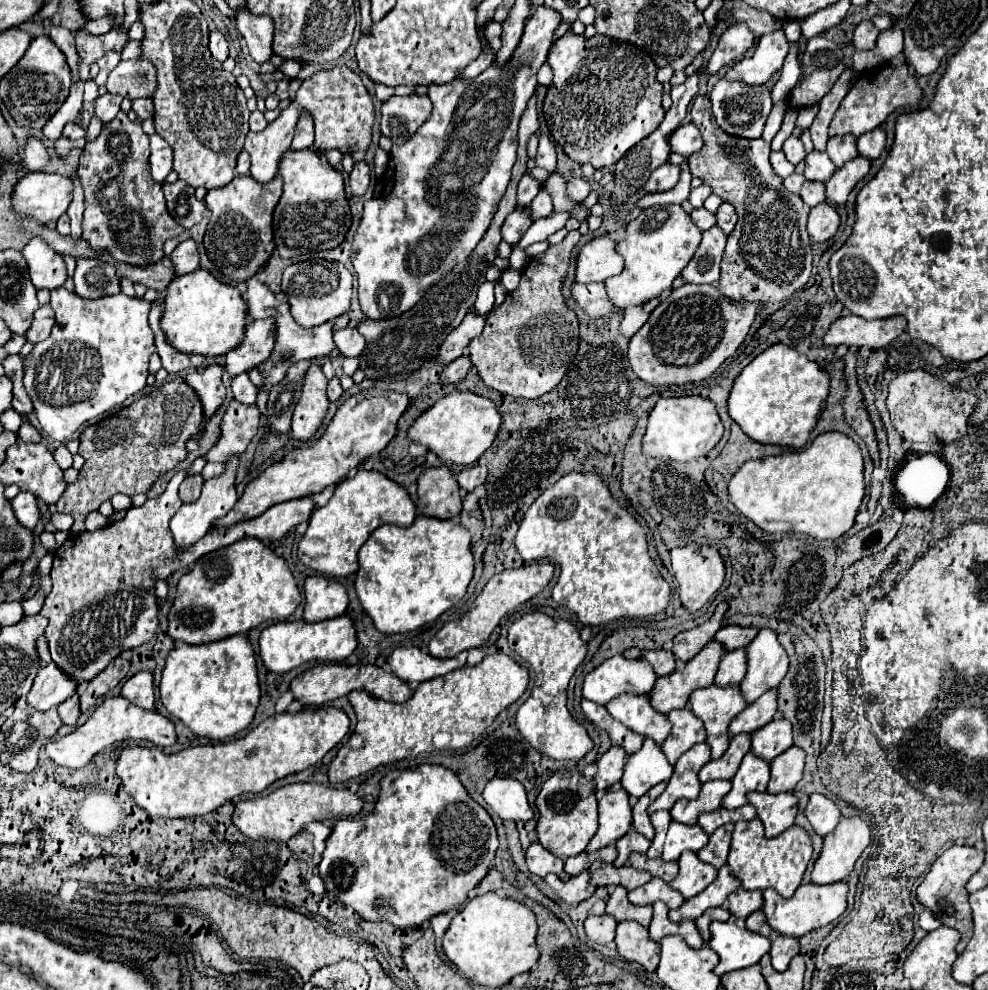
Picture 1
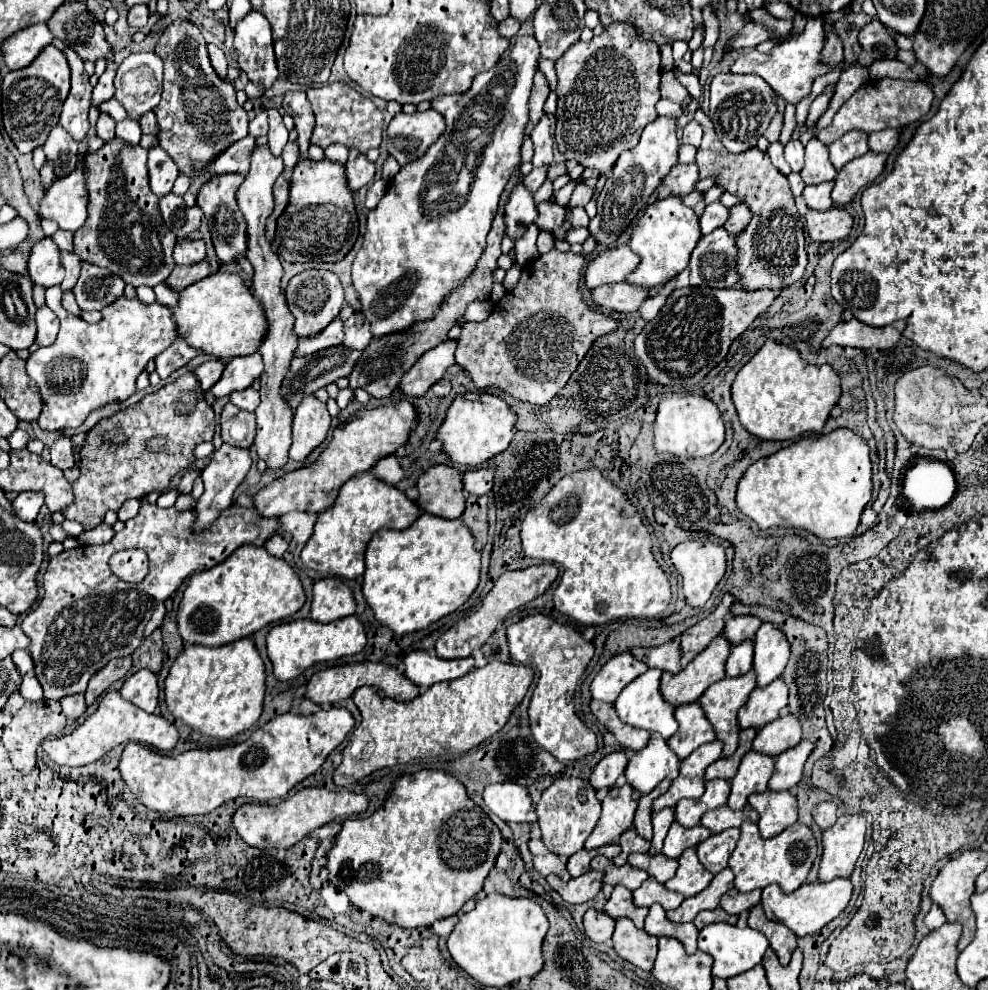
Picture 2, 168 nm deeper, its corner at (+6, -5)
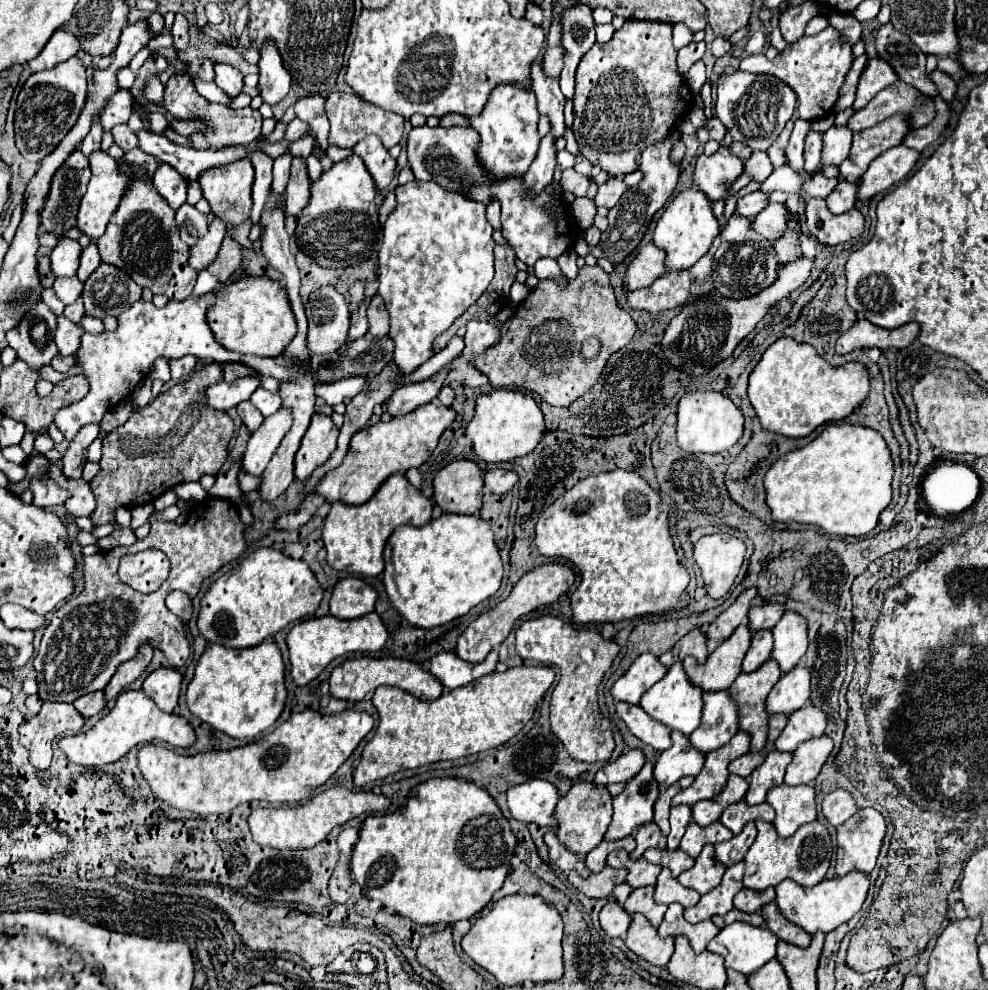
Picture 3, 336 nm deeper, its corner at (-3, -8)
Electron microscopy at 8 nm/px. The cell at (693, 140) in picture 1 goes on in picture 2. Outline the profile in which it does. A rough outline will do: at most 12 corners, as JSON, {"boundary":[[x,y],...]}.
{"boundary":[[698,122],[684,126],[684,144],[700,146],[702,126]]}

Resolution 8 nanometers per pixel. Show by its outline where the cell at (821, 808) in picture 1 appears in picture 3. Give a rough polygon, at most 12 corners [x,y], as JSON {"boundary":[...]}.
{"boundary":[[843,789],[825,795],[825,819],[835,827],[857,811]]}

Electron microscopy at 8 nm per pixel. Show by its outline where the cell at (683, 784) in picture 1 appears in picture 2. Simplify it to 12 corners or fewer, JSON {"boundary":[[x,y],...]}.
{"boundary":[[722,742],[700,746],[682,760],[680,776],[654,800],[654,812],[682,798],[700,798],[704,770],[722,756]]}

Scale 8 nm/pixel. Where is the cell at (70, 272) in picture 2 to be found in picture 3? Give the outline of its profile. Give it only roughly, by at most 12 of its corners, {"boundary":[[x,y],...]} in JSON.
{"boundary":[[81,295],[63,313],[69,321],[79,323],[85,315]]}

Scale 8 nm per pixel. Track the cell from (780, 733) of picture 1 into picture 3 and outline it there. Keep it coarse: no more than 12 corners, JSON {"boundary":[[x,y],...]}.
{"boundary":[[811,703],[789,715],[775,741],[793,753],[799,743],[823,735],[827,717]]}

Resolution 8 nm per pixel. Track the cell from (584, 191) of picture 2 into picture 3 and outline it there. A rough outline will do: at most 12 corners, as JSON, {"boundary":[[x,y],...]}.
{"boundary":[[619,177],[599,187],[593,203],[613,207],[627,191]]}

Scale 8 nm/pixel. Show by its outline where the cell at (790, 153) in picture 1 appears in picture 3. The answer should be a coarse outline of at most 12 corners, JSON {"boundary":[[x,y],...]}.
{"boundary":[[821,133],[807,135],[803,157],[805,171],[821,165]]}

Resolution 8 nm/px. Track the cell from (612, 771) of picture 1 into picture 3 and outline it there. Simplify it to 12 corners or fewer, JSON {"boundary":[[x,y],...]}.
{"boundary":[[641,749],[605,763],[595,783],[627,783],[645,763]]}

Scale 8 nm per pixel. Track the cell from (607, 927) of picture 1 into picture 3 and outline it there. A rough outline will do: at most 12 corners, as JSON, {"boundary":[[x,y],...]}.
{"boundary":[[615,901],[599,913],[607,937],[627,933],[631,915]]}

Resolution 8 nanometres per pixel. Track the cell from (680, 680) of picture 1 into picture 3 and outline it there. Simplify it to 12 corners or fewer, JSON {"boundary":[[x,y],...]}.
{"boundary":[[739,625],[705,663],[685,659],[689,681],[727,691],[741,673],[751,631]]}

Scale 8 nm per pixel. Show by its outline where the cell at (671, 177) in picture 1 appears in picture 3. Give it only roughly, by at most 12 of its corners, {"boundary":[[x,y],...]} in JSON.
{"boundary":[[727,147],[699,155],[693,187],[711,201],[723,199],[743,173]]}

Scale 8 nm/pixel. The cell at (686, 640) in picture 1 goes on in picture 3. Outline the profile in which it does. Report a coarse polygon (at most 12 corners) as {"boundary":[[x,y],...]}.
{"boundary":[[755,589],[743,591],[707,627],[709,641],[725,641],[747,621]]}

